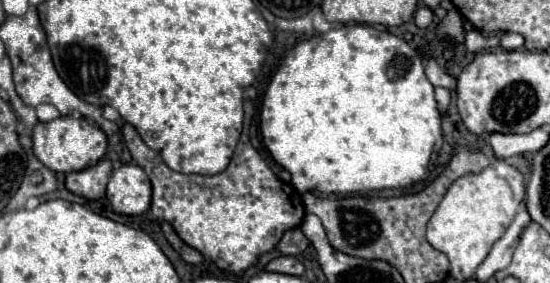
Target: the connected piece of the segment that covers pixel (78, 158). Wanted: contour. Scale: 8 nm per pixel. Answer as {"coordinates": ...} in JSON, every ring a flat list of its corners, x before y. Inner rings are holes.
{"coordinates":[[59,117,47,123,37,123,33,129,33,151,35,157,55,173,71,173,99,163,107,151,107,137,97,127,87,123,83,117]]}

